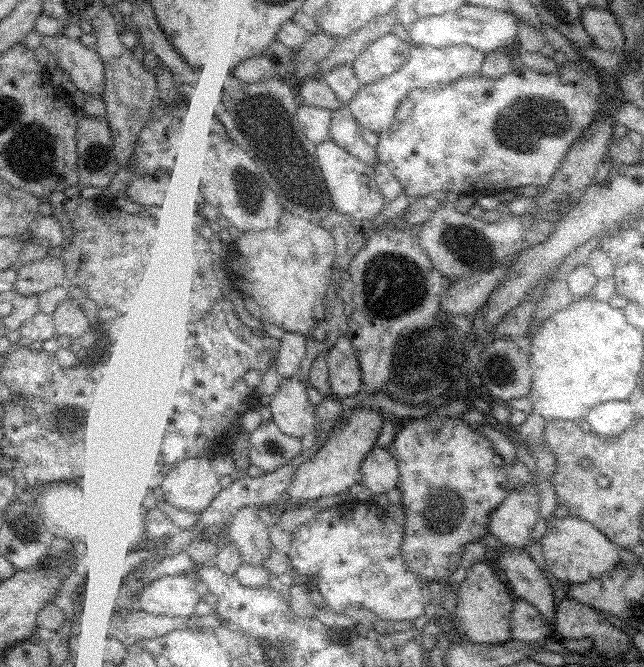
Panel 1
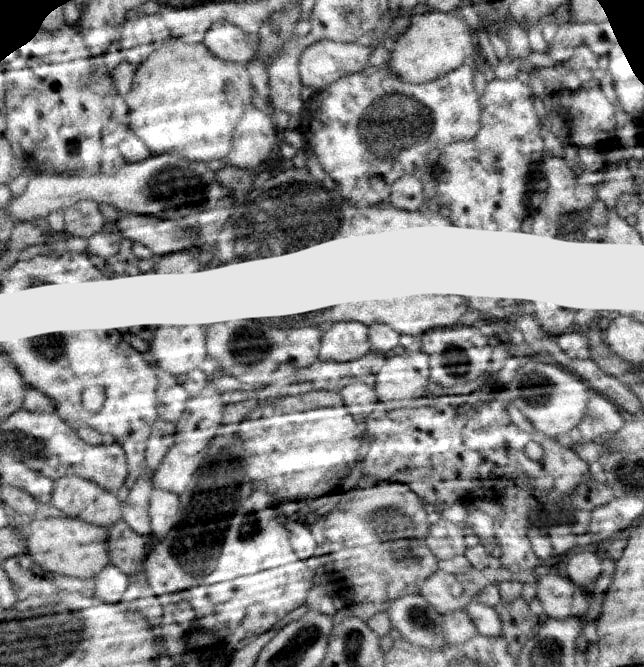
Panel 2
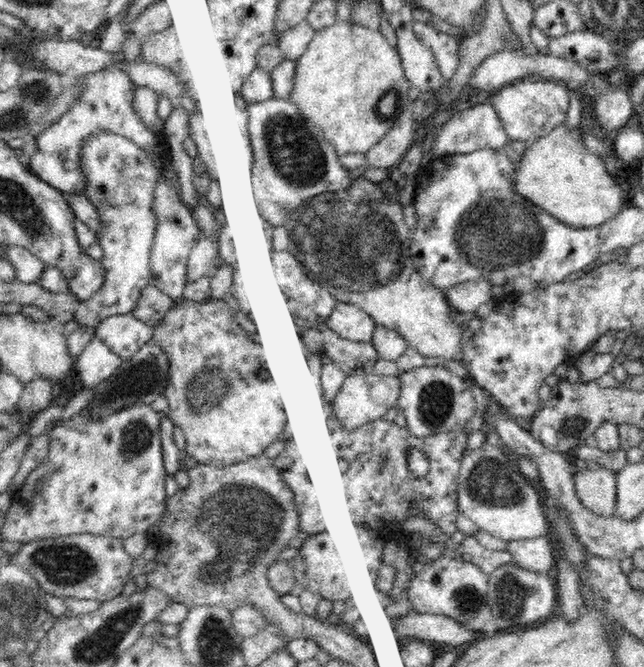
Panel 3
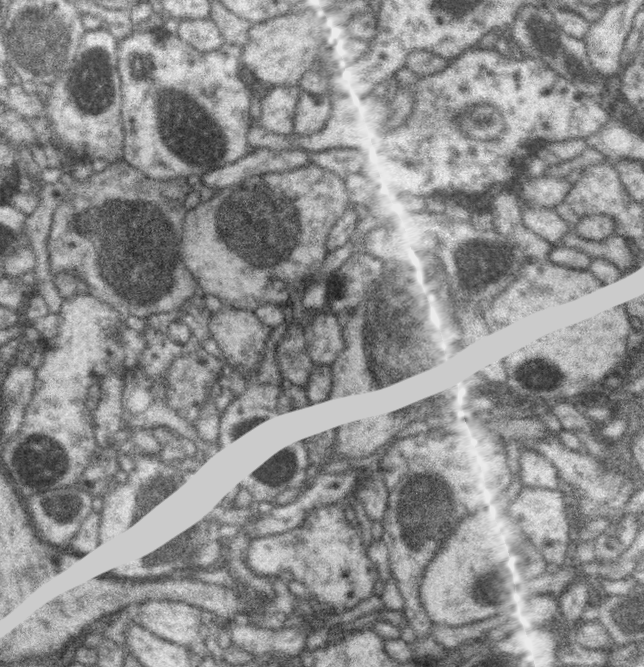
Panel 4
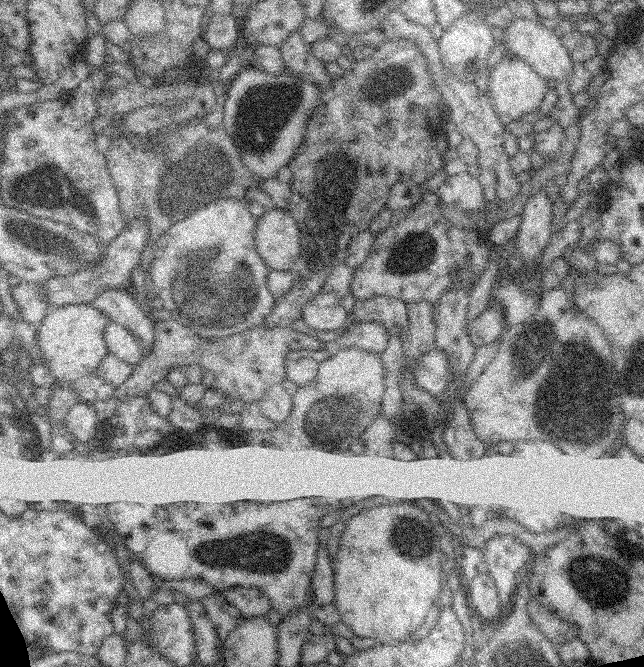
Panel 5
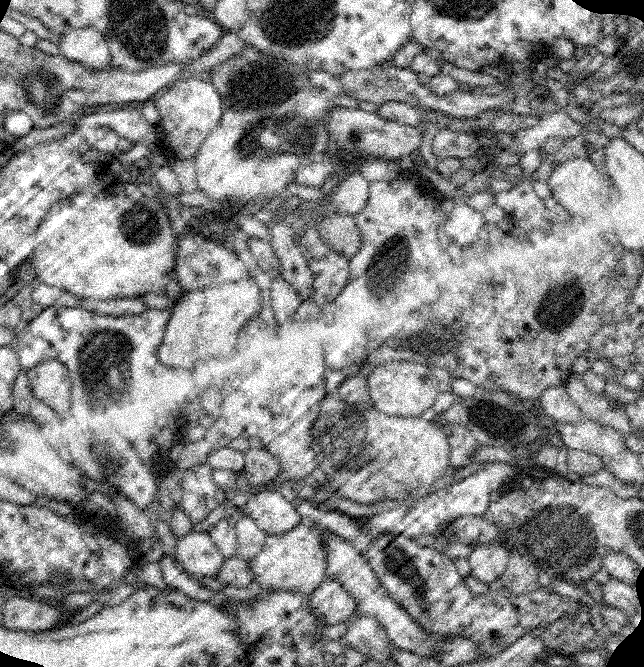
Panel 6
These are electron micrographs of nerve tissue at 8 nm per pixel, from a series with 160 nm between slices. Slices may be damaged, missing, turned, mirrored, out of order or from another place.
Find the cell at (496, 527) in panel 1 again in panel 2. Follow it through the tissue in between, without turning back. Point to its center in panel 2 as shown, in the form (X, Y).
(321, 64)

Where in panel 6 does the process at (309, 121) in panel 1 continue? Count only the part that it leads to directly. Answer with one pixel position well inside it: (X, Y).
(274, 514)

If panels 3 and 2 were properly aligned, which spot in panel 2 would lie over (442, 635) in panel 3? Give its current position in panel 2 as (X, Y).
(596, 540)

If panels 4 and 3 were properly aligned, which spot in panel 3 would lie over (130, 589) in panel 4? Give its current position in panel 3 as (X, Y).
(570, 533)

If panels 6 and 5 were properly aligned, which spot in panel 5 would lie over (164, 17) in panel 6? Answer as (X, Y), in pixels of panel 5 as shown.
(615, 554)

